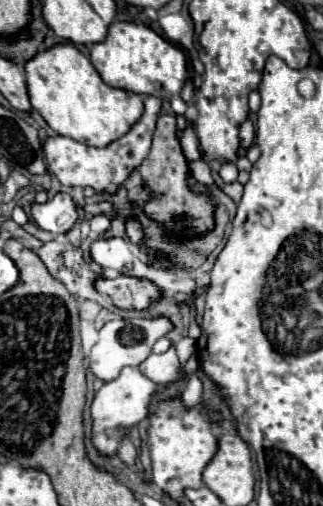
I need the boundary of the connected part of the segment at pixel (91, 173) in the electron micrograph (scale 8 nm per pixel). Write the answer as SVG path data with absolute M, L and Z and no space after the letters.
M146 97L144 99L144 115L140 121L118 141L110 143L108 147L90 147L80 141L74 141L70 137L48 137L44 149L48 171L56 175L56 179L62 185L80 185L80 187L92 187L96 193L98 191L116 191L128 175L146 159L150 151L150 137L154 133L154 123L156 123L156 111L160 113L162 101L158 97Z

